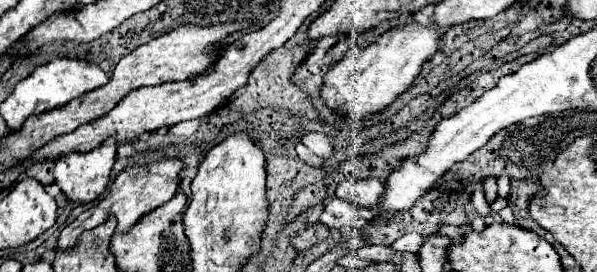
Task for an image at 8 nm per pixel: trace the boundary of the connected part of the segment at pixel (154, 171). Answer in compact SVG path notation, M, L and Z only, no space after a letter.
M165 157L161 161L153 161L153 163L145 163L145 165L131 165L131 167L123 169L115 177L115 181L111 183L109 193L105 195L105 199L97 201L93 207L89 207L87 211L83 211L71 225L65 225L61 229L55 249L67 249L67 247L71 247L85 229L97 227L111 213L117 217L117 229L119 231L127 231L145 213L149 213L151 209L163 205L165 201L169 201L177 193L177 189L179 189L179 173L181 171L183 171L183 159L179 159L179 157Z

